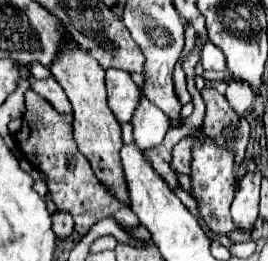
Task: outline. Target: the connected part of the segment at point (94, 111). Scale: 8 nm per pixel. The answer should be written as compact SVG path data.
M67 39L61 43L57 59L49 67L53 77L61 83L65 89L71 105L73 105L73 133L75 141L79 143L79 149L87 159L91 161L91 167L97 177L101 177L103 185L115 185L119 193L123 193L123 201L127 201L127 189L123 189L123 169L119 169L119 149L123 145L121 141L121 127L119 121L115 119L113 111L107 105L107 95L105 95L105 71L101 65L85 53L75 39Z

